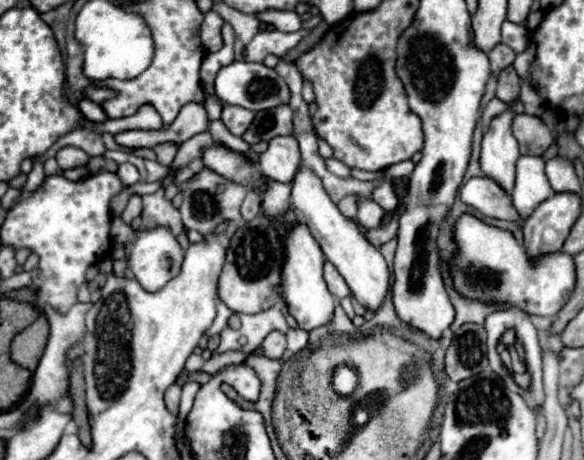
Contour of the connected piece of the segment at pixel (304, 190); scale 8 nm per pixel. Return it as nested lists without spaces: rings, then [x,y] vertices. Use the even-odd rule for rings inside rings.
[[[306,165],[298,167],[298,173],[292,179],[290,197],[292,197],[294,209],[300,213],[302,221],[308,225],[314,239],[320,243],[326,259],[344,277],[344,281],[348,283],[356,301],[368,311],[378,311],[382,307],[386,293],[388,293],[388,287],[390,287],[390,271],[388,271],[388,265],[386,265],[382,253],[366,241],[364,233],[358,229],[358,225],[354,221],[346,219],[338,211],[338,207],[328,197],[318,175],[312,169],[308,169]]]

